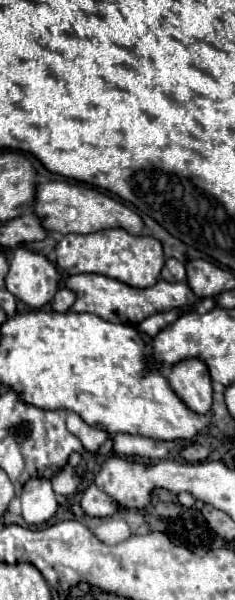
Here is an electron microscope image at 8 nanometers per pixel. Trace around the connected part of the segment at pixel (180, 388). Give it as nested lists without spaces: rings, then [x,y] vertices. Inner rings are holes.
[[[185,359],[173,365],[169,375],[171,389],[193,409],[195,413],[211,411],[211,377],[209,369],[201,359]]]

